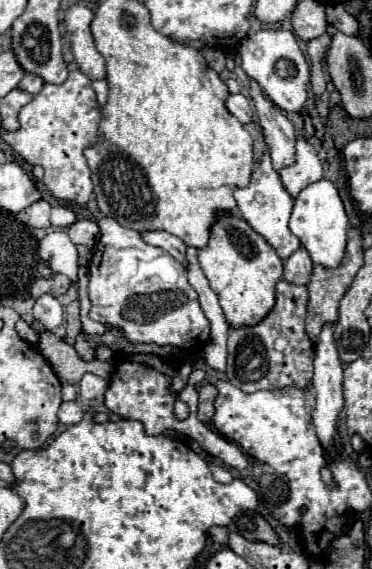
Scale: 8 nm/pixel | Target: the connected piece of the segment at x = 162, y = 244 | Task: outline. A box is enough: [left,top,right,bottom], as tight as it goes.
[142,231,186,263]

